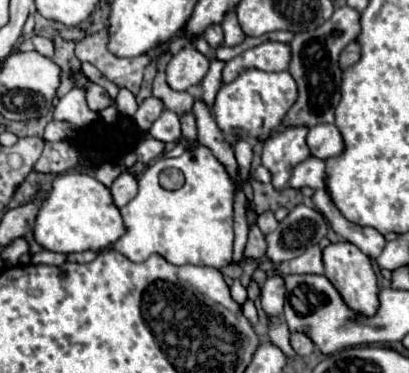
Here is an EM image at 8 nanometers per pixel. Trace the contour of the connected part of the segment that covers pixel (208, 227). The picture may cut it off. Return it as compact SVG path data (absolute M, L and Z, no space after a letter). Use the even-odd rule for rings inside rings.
M203 145L175 159L161 157L139 175L137 197L121 207L129 231L113 247L135 263L157 253L173 265L195 263L221 269L231 263L233 255L233 189L227 171ZM175 165L187 165L185 183L177 191L167 191L159 185L159 173Z

